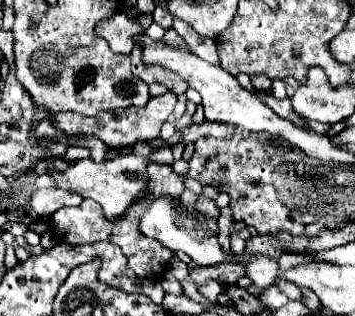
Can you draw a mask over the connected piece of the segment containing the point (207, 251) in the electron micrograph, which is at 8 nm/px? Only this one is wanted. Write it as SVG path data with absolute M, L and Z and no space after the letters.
M161 195L157 199L153 199L153 203L147 207L147 211L139 217L139 231L145 237L151 237L159 243L163 243L169 251L177 253L183 251L185 255L191 257L191 261L195 265L217 265L223 261L229 263L241 263L237 261L237 257L233 253L225 253L217 241L219 235L219 227L217 221L199 213L193 205L179 205L179 199L169 197L169 195Z

